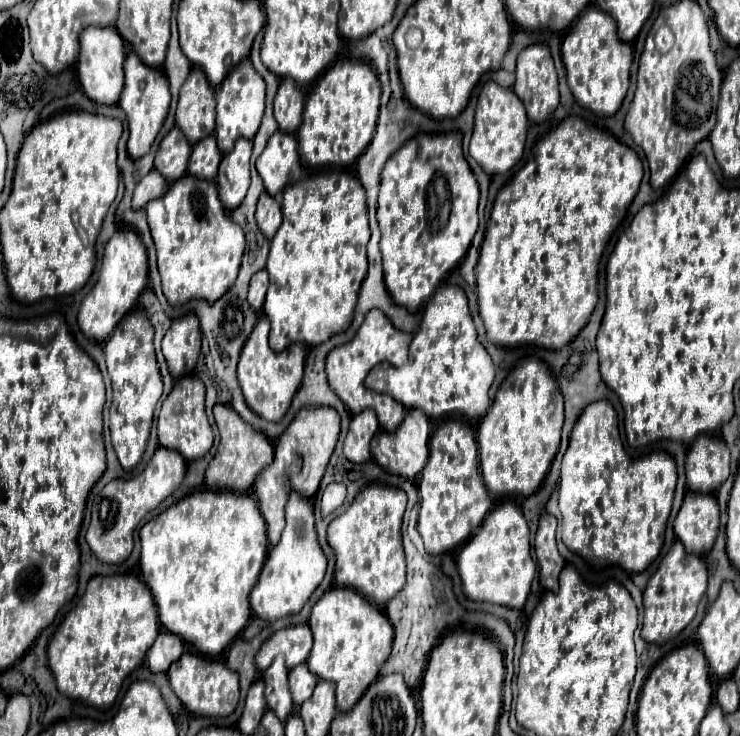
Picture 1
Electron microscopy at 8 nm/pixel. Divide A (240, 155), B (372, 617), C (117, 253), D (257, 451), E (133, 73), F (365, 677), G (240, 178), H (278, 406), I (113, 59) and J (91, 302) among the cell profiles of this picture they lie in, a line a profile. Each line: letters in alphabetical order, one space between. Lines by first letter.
A G
B F
C J
D
E
H
I

